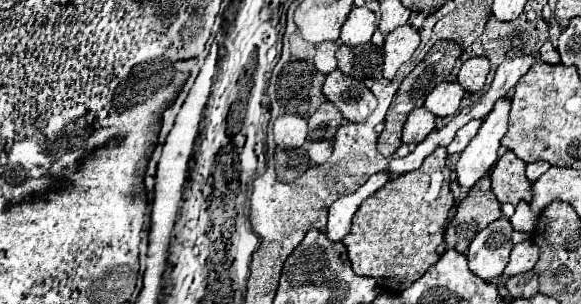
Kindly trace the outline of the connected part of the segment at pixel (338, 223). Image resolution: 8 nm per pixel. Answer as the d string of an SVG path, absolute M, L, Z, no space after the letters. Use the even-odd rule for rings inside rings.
M382 170L378 174L372 174L368 178L368 182L364 186L360 186L354 194L346 194L346 196L338 198L330 206L330 212L328 212L328 226L326 226L328 238L334 240L334 242L340 242L350 232L352 216L360 208L360 204L366 198L370 198L376 190L380 190L388 180L390 180L390 172L388 170Z

